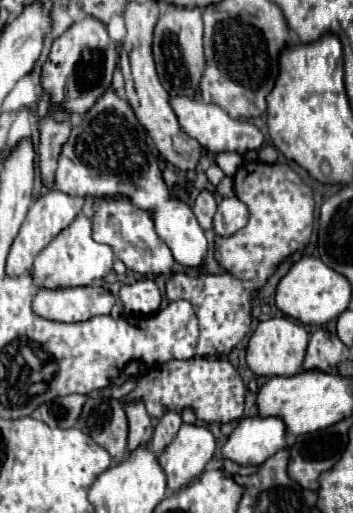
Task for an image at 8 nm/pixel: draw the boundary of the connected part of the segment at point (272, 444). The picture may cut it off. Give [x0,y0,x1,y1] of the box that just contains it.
[221,417,285,465]

